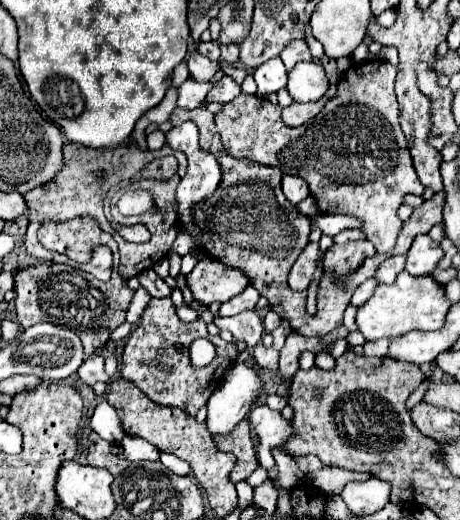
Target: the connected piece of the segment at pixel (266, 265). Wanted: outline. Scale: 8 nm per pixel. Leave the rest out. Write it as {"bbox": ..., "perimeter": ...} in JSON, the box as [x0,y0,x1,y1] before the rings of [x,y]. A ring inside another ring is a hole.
{"bbox":[169,106,386,336],"perimeter":[[[198,106],[194,110],[176,108],[172,112],[169,121],[173,126],[179,126],[186,120],[192,120],[200,128],[200,148],[208,150],[216,156],[218,162],[224,162],[228,170],[232,170],[232,178],[222,178],[220,186],[216,188],[216,194],[212,198],[206,198],[196,206],[196,226],[200,226],[200,246],[204,246],[204,254],[208,254],[212,260],[220,260],[228,266],[244,270],[252,278],[252,286],[264,296],[270,304],[270,308],[280,316],[288,318],[292,330],[304,334],[304,336],[326,336],[332,332],[338,322],[342,322],[342,314],[346,306],[350,304],[352,290],[360,286],[364,280],[372,278],[384,262],[386,254],[374,254],[372,258],[364,260],[364,266],[360,266],[352,276],[348,276],[344,282],[334,282],[328,278],[322,278],[320,290],[318,290],[318,314],[312,318],[306,314],[306,292],[292,292],[286,278],[292,268],[292,262],[298,258],[302,248],[308,244],[308,232],[312,228],[310,218],[304,216],[298,206],[292,206],[280,188],[282,172],[274,166],[264,166],[248,160],[236,160],[224,152],[224,146],[220,144],[216,126],[214,126],[214,114],[208,112],[204,106]]]}

